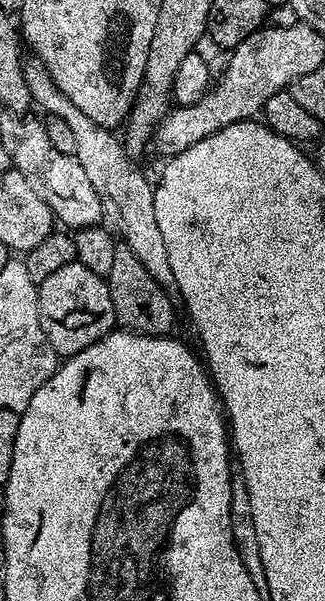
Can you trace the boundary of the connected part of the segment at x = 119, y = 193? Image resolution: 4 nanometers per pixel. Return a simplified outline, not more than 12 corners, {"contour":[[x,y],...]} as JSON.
{"contour":[[39,60],[24,66],[44,113],[66,119],[104,221],[168,294],[154,185],[113,130],[82,115]]}

